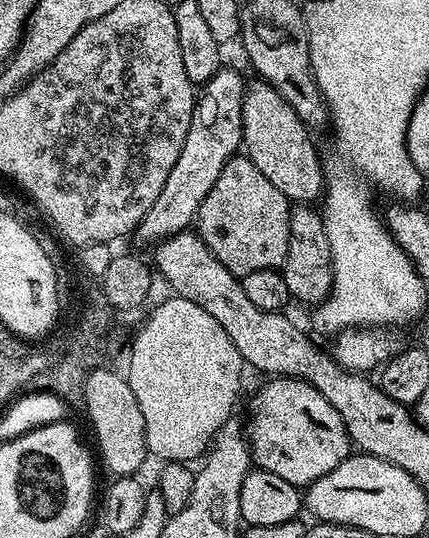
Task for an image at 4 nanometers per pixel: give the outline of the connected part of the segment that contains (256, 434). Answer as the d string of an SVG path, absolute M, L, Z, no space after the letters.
M274 376L266 381L257 393L253 422L247 425L252 464L287 479L287 483L307 487L351 456L349 433L339 411L315 387L298 377Z

